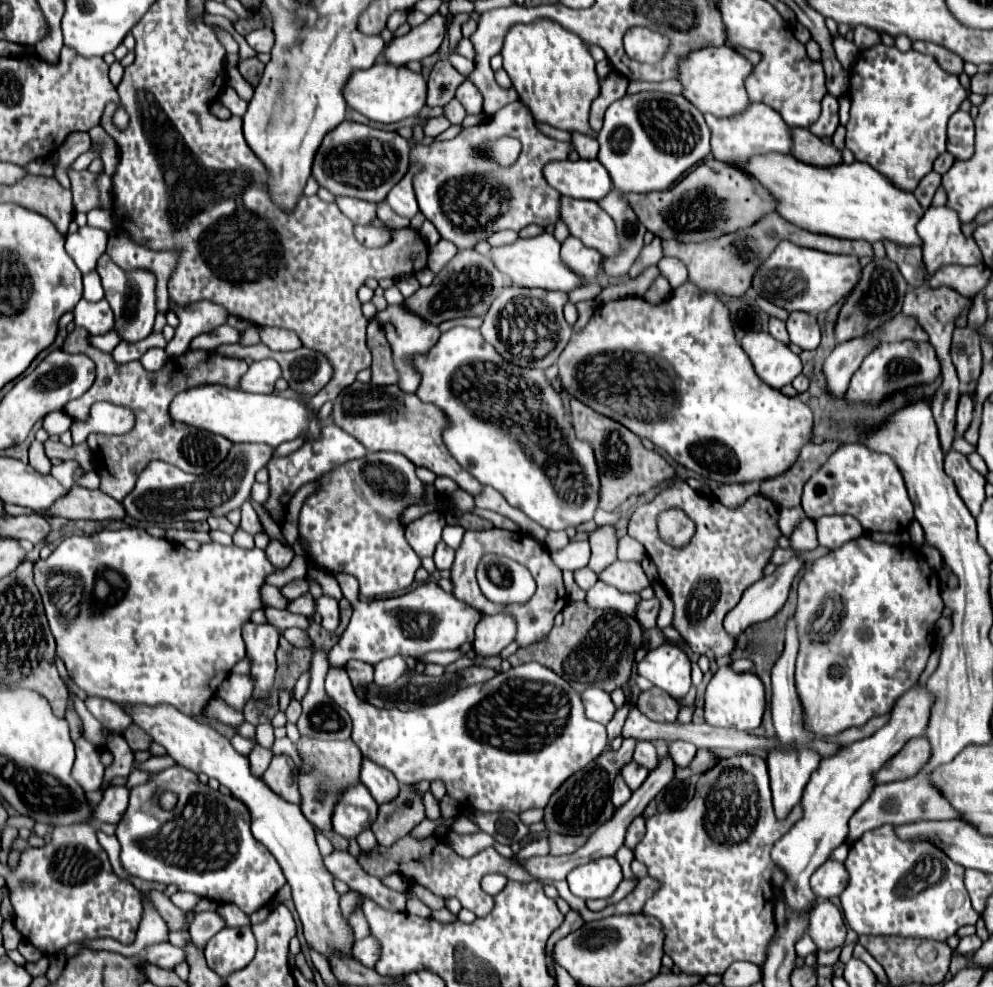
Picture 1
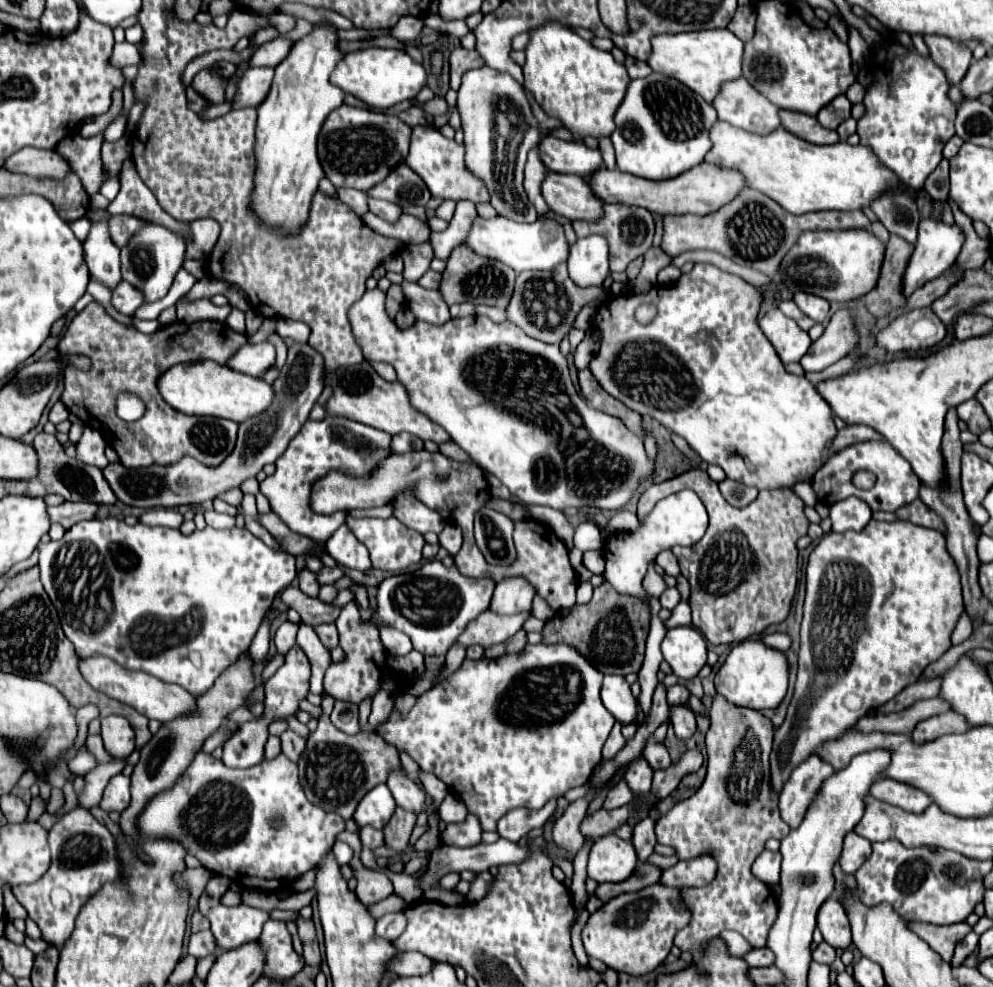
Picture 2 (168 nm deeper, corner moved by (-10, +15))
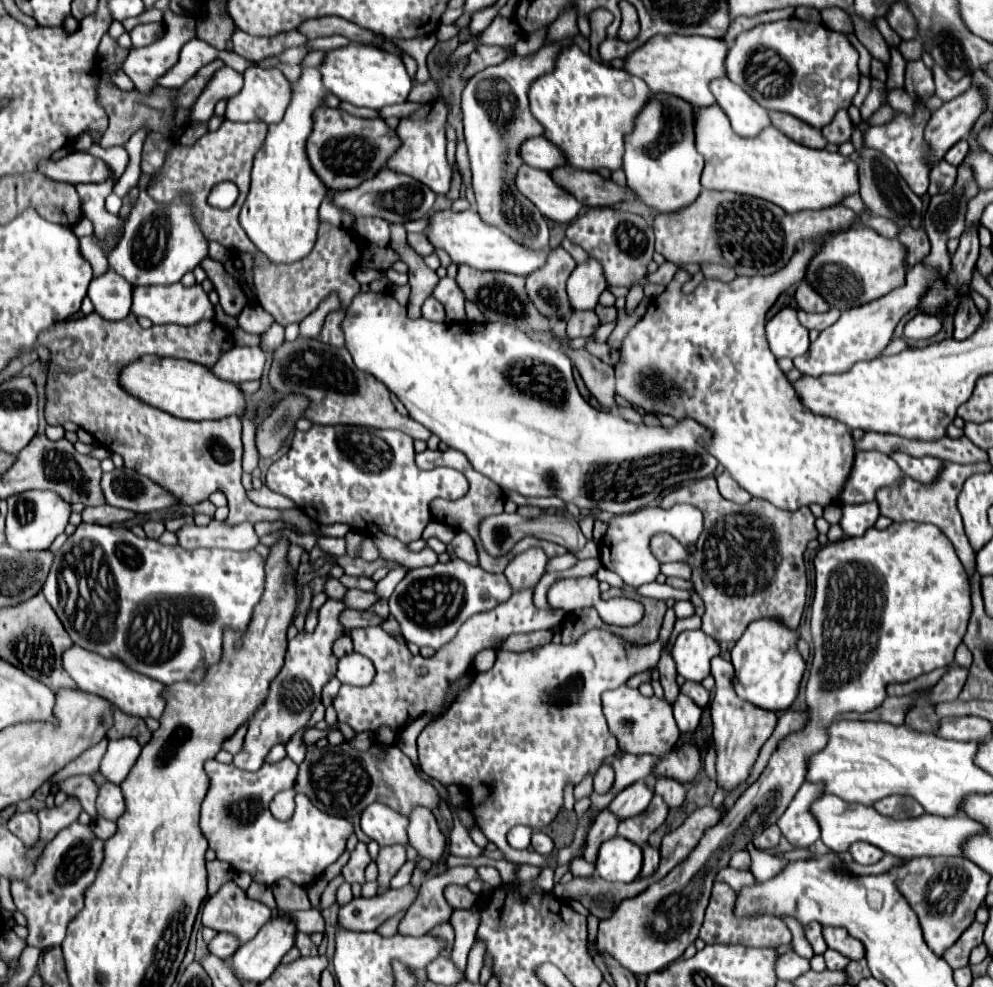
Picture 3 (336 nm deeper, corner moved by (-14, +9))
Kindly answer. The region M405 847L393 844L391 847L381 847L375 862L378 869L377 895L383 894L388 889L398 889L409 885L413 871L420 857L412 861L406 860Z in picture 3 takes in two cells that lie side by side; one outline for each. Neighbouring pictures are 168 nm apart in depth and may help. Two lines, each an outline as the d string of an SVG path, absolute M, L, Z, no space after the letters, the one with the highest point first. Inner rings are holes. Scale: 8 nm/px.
M393 844L391 847L381 847L376 856L375 862L378 869L377 895L391 889L391 879L398 873L398 870L406 863L405 847L401 844Z
M416 857L412 861L406 860L406 863L400 867L398 873L394 875L390 882L391 889L398 889L405 885L409 885L413 871L416 868L417 862L420 861L420 857Z

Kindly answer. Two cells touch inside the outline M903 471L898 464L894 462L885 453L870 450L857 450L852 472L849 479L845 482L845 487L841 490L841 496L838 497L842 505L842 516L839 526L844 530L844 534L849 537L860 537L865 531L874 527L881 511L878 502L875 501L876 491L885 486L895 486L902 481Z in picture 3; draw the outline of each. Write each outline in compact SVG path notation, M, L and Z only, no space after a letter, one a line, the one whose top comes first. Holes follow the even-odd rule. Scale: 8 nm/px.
M857 450L852 472L838 501L843 506L875 501L876 491L898 485L902 478L903 471L885 453Z
M878 502L858 503L855 505L842 505L842 516L839 526L844 534L849 537L860 537L865 531L874 527L881 511Z

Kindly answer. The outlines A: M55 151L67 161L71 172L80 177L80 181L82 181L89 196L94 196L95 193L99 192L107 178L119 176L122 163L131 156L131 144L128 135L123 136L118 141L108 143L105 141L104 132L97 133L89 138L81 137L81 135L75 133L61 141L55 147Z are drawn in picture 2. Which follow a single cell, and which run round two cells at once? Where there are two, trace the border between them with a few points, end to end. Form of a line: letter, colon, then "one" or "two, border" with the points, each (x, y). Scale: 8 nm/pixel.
A: two, border (105, 141), (100, 148), (100, 158), (103, 172), (107, 177)

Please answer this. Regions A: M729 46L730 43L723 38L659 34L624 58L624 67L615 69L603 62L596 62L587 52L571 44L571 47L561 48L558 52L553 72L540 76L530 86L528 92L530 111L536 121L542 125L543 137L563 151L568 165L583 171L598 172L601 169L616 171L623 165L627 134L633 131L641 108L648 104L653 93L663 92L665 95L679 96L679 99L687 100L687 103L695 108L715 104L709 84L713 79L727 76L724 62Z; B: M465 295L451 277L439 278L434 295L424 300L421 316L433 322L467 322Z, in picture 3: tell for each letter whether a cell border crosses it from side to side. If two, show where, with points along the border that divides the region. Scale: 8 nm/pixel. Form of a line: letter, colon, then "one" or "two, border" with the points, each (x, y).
A: two, border (621, 69), (638, 76), (653, 92)
B: two, border (434, 295), (443, 306), (445, 321)

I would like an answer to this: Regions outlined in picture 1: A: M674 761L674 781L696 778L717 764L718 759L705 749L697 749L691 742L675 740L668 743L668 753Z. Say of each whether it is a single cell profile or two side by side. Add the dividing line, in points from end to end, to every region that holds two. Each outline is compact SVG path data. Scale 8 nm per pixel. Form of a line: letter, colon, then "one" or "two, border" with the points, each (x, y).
A: two, border (697, 749), (693, 758), (688, 763), (683, 766), (675, 765)

